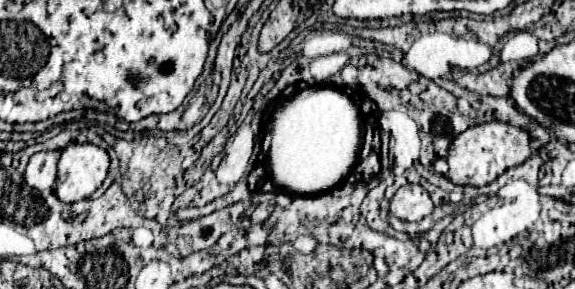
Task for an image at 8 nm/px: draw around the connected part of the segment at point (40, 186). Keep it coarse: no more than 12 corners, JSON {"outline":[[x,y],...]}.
{"outline":[[59,150],[35,152],[23,172],[35,190],[53,190]]}

